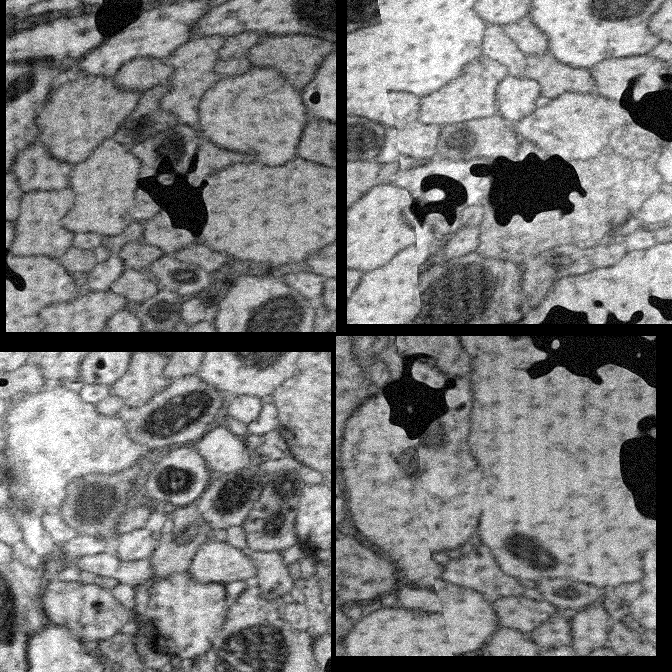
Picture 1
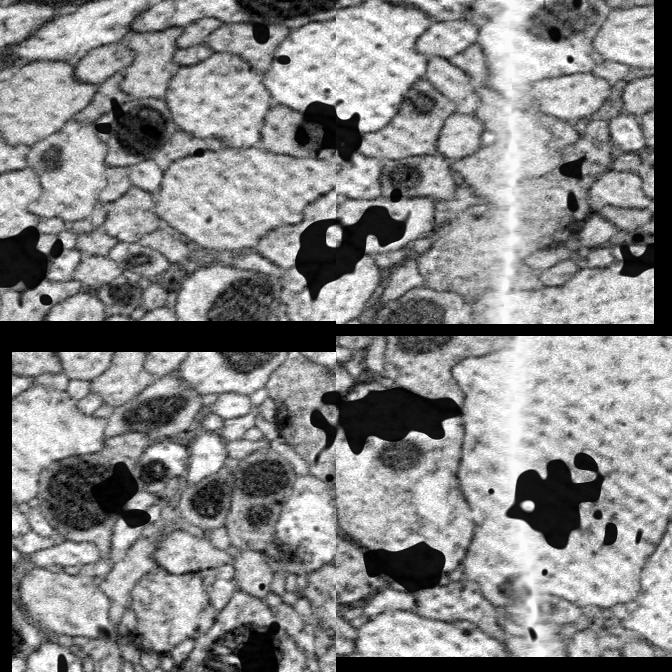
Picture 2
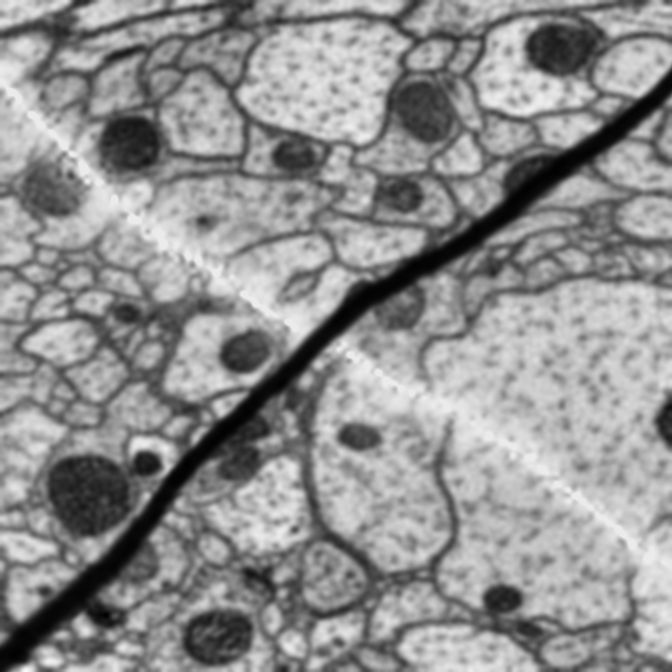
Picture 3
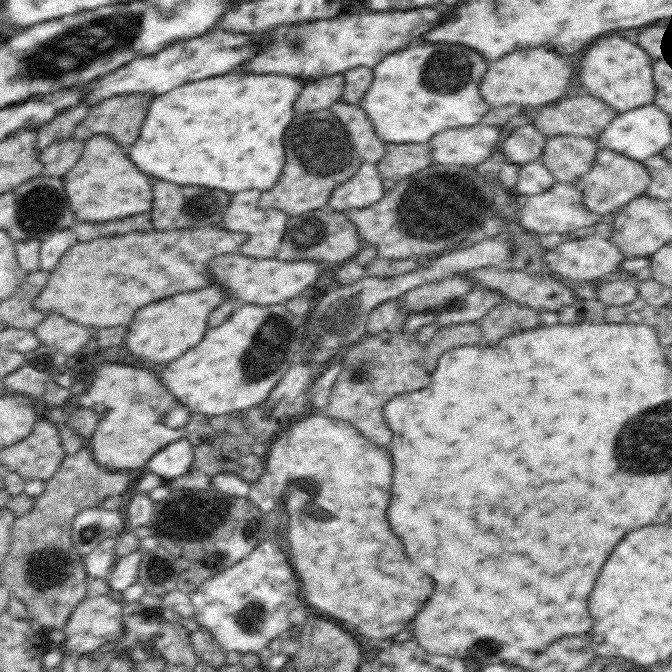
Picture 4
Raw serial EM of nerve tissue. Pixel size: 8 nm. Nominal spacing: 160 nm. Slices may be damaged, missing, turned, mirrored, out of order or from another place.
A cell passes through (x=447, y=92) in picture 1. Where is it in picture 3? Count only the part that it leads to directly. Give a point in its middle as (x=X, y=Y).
(x=400, y=153)

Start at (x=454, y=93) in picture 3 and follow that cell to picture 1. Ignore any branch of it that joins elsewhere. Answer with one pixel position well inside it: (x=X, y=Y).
(x=498, y=45)

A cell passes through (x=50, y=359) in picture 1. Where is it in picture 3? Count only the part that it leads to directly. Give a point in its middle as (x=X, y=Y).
(x=0, y=353)

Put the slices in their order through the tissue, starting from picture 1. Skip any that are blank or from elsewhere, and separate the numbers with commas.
1, 2, 3, 4

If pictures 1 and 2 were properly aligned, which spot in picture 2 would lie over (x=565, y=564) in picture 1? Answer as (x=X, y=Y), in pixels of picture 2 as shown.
(x=557, y=582)

